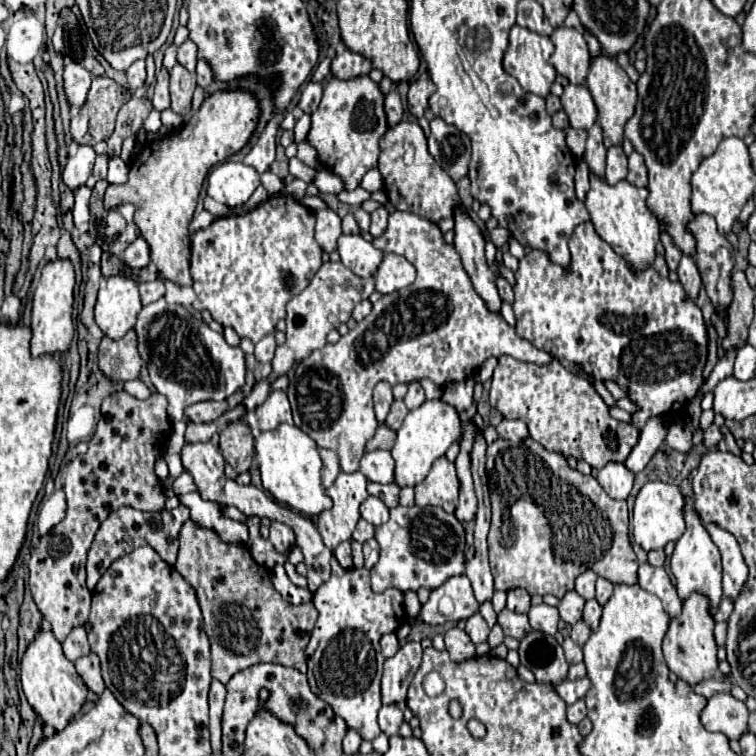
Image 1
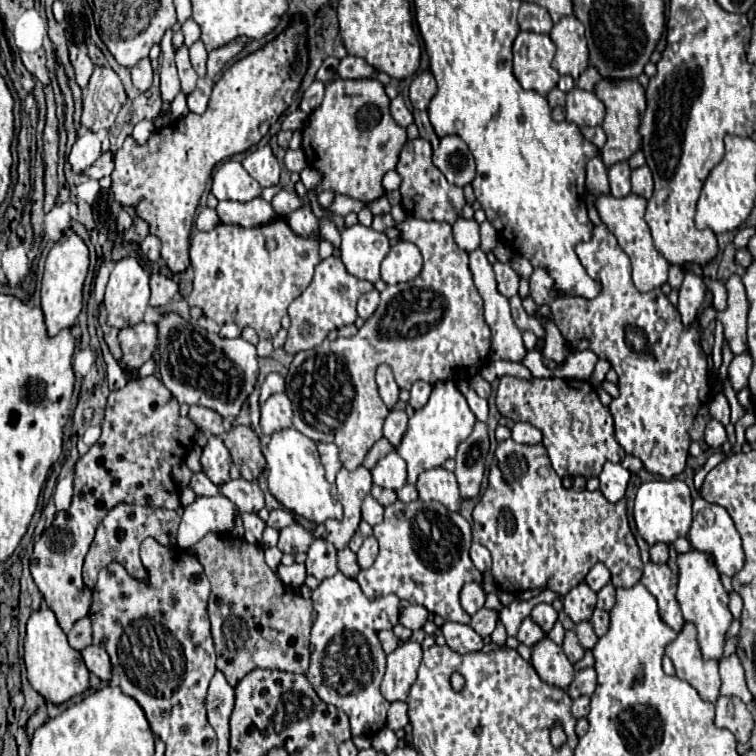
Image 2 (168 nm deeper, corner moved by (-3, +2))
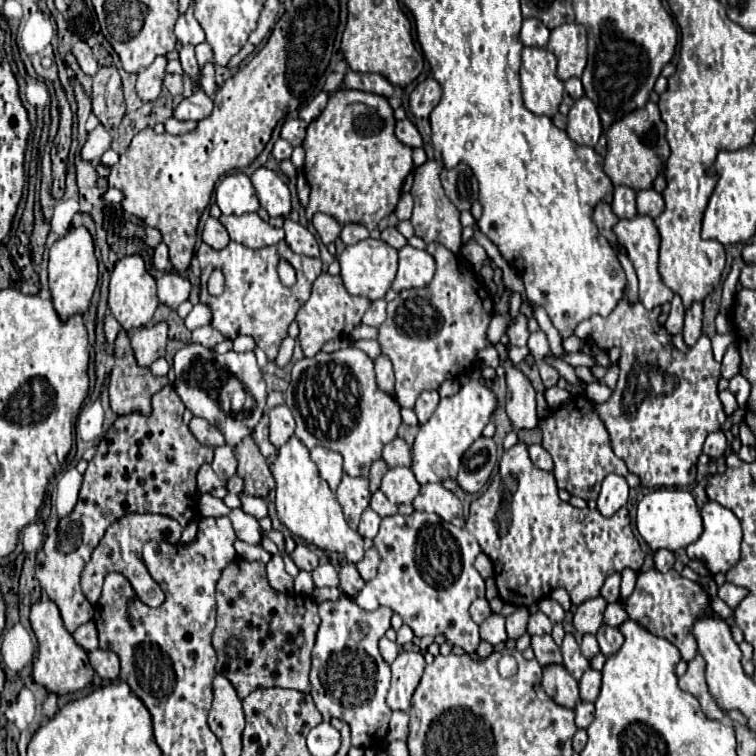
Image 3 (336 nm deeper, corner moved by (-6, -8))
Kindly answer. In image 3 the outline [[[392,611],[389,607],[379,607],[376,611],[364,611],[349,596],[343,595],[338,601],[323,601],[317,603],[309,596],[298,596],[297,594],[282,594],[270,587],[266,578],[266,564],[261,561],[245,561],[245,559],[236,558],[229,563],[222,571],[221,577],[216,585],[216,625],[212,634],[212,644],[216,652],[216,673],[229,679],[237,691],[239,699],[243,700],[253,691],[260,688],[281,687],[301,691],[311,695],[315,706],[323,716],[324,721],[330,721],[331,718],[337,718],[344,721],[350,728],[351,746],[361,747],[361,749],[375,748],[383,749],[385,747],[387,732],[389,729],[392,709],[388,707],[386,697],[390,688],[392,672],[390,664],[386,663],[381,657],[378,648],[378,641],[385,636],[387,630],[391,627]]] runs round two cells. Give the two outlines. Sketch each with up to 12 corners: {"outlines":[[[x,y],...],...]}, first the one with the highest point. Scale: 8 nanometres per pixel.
{"outlines":[[[236,558],[216,585],[216,673],[241,700],[310,694],[312,597]],[[318,603],[310,691],[351,746],[385,747],[392,611]]]}

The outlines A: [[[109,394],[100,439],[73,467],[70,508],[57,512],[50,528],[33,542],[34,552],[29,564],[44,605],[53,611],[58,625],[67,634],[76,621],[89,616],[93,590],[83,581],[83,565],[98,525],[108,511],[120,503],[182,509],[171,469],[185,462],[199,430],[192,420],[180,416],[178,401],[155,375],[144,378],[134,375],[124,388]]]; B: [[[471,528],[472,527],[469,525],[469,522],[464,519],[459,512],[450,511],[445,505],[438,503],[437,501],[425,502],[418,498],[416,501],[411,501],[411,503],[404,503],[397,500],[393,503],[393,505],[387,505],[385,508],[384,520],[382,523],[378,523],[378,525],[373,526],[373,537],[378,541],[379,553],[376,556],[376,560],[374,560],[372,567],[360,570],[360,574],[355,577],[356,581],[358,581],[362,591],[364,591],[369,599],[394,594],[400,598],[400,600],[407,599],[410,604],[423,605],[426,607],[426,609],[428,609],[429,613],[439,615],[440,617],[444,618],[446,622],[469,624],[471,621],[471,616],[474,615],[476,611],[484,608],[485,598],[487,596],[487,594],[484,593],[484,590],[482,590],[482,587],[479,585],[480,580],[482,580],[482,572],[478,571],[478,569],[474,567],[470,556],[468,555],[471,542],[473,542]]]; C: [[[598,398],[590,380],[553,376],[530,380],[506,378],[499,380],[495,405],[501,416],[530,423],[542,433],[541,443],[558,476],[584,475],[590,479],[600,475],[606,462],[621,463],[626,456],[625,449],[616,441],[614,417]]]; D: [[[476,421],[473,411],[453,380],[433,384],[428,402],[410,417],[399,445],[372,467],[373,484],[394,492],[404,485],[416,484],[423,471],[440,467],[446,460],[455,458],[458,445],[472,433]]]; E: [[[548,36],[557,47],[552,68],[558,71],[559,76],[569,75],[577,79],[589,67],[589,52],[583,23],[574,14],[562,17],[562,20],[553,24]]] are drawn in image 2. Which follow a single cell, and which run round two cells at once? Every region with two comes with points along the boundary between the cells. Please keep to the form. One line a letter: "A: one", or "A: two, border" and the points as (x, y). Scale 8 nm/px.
A: one
B: two, border (478, 582), (467, 581), (461, 587), (458, 594), (459, 604), (470, 616)
C: one
D: two, border (395, 449), (395, 452), (405, 463), (407, 483)
E: one

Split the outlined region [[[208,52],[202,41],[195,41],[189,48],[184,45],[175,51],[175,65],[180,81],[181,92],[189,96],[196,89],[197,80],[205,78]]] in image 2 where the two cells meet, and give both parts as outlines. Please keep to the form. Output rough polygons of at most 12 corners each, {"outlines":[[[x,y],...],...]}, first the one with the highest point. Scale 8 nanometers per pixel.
{"outlines":[[[202,41],[189,48],[189,59],[199,78],[205,78],[208,52]],[[189,47],[175,51],[181,92],[189,96],[199,75],[191,65]]]}

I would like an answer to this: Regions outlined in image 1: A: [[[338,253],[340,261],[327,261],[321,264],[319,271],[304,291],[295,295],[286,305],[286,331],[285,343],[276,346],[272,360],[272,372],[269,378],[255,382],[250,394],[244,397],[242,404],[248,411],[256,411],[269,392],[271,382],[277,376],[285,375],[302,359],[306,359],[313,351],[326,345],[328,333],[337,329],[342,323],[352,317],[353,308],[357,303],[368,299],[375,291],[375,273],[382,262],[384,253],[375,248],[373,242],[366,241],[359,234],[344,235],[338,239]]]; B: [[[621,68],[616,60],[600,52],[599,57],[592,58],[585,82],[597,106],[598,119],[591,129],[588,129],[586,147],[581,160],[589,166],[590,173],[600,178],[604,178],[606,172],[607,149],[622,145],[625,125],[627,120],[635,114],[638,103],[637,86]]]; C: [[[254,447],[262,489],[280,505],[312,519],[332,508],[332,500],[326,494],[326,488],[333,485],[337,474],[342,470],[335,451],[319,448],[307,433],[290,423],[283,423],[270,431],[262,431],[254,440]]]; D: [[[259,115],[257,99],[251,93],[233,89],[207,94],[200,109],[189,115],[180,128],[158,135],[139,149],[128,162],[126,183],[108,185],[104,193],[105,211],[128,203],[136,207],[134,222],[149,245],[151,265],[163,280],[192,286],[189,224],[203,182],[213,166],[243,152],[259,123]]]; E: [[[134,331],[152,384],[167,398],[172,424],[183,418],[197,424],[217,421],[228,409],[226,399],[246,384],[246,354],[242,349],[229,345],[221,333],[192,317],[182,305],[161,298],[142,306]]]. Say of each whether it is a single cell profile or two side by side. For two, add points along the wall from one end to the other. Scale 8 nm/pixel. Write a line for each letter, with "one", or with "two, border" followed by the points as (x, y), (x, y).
A: two, border (340, 259), (344, 267), (350, 268), (359, 276), (373, 277)
B: two, border (597, 121), (602, 134), (602, 144), (607, 148)
C: two, border (320, 448), (321, 484), (325, 488)
D: one
E: two, border (225, 400), (200, 400), (190, 404), (183, 411), (184, 417)

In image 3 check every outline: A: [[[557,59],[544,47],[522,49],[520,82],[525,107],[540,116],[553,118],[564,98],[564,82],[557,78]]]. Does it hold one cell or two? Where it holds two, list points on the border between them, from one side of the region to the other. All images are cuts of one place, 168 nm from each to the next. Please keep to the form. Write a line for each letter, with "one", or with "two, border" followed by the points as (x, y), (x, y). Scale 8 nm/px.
A: one

